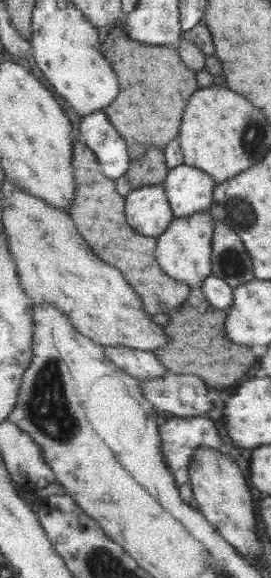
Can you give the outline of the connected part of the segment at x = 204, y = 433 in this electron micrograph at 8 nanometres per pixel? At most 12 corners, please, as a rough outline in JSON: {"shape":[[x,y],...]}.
{"shape":[[168,416],[162,453],[180,495],[194,503],[189,467],[202,446],[220,450],[224,432],[208,417]]}

